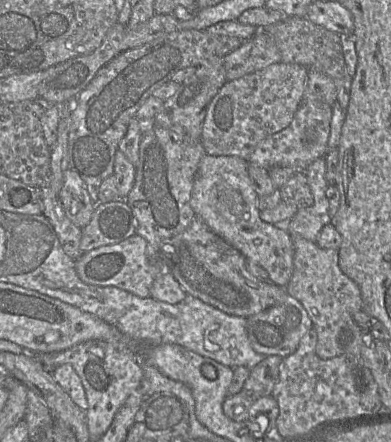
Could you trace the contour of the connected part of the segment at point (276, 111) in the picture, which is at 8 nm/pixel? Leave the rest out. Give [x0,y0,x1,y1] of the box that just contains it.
[200,61,307,161]

